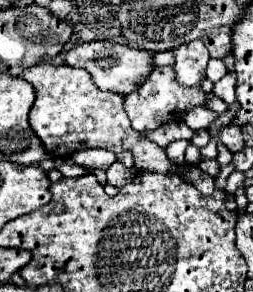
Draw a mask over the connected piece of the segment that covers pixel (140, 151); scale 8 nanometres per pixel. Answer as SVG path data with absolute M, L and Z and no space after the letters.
M38 64L26 68L22 72L22 78L28 80L36 90L36 102L30 110L30 128L40 138L50 156L68 158L74 152L86 148L106 148L116 154L130 150L136 170L156 174L170 172L172 162L168 160L164 148L132 130L130 120L124 112L124 96L98 90L90 80L90 74L66 64Z

